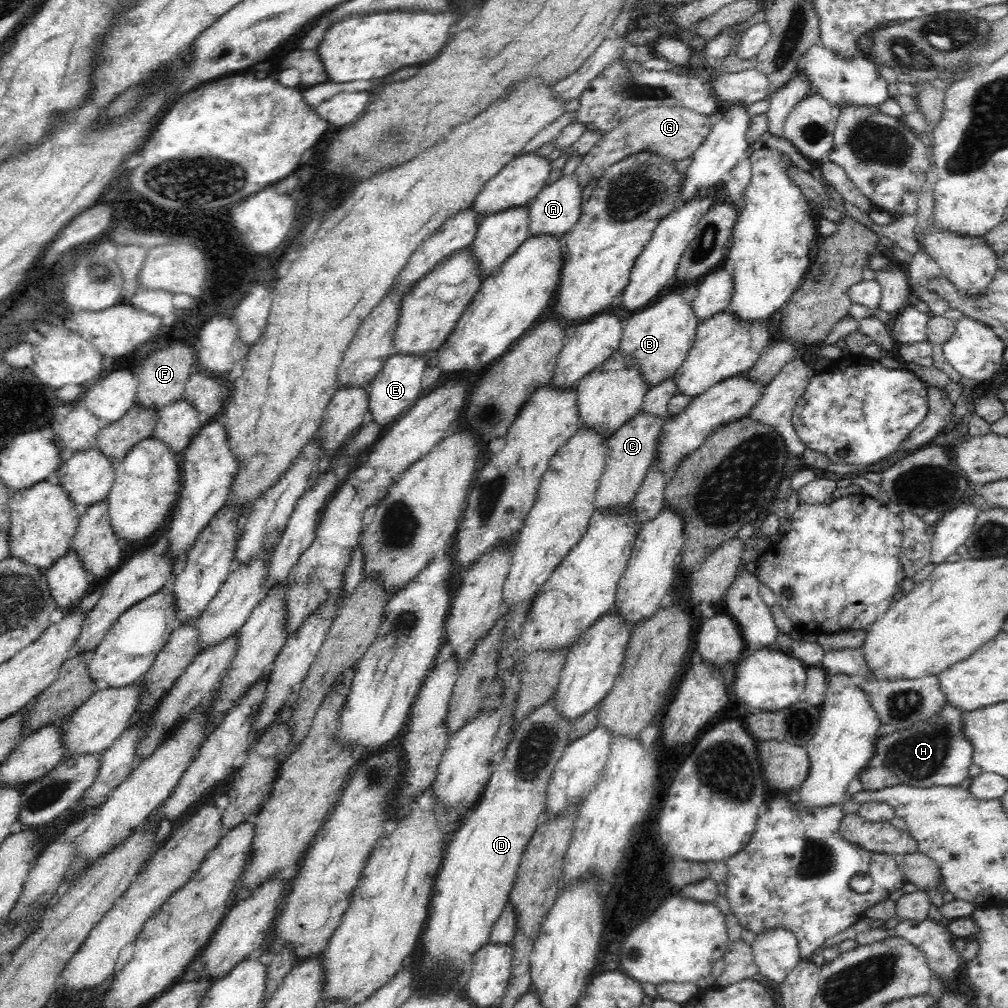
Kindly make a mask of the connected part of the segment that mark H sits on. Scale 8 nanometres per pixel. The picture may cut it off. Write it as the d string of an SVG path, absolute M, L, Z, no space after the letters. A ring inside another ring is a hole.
M947 704L938 715L921 720L913 728L896 731L880 737L874 756L867 767L884 765L889 768L902 784L914 788L932 786L956 786L968 777L968 768L973 755L972 745L966 740L962 720L962 710Z

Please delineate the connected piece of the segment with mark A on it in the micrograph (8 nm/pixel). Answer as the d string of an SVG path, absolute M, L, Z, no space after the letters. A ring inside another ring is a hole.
M563 174L533 199L529 208L530 235L566 236L581 215L582 190L578 177Z

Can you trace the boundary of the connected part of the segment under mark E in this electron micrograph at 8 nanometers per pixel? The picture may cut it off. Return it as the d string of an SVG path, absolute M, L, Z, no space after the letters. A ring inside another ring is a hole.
M394 354L382 367L382 370L373 378L368 386L368 415L367 417L377 422L381 427L390 426L398 416L414 406L421 397L422 376L426 368L430 368L428 356L410 356Z

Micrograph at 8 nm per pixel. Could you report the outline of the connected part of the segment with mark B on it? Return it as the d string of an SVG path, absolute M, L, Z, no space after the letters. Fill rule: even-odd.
M676 284L673 289L660 292L658 298L647 307L629 314L618 350L640 367L644 383L648 383L648 390L669 376L674 376L694 344L700 323L692 303L684 300L687 287Z

